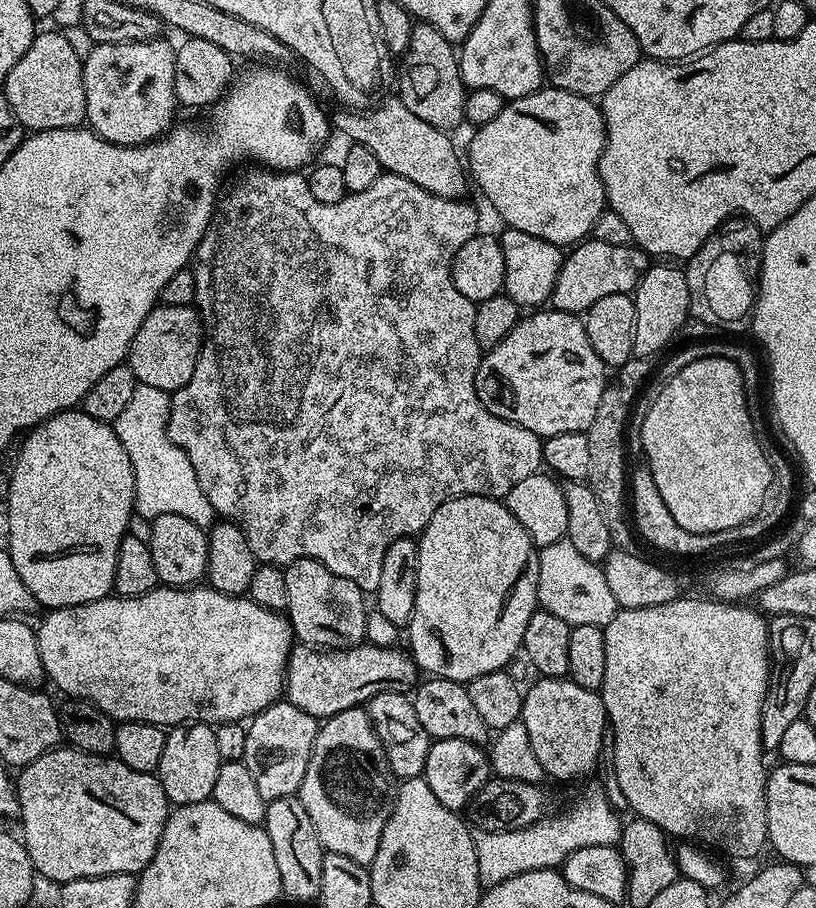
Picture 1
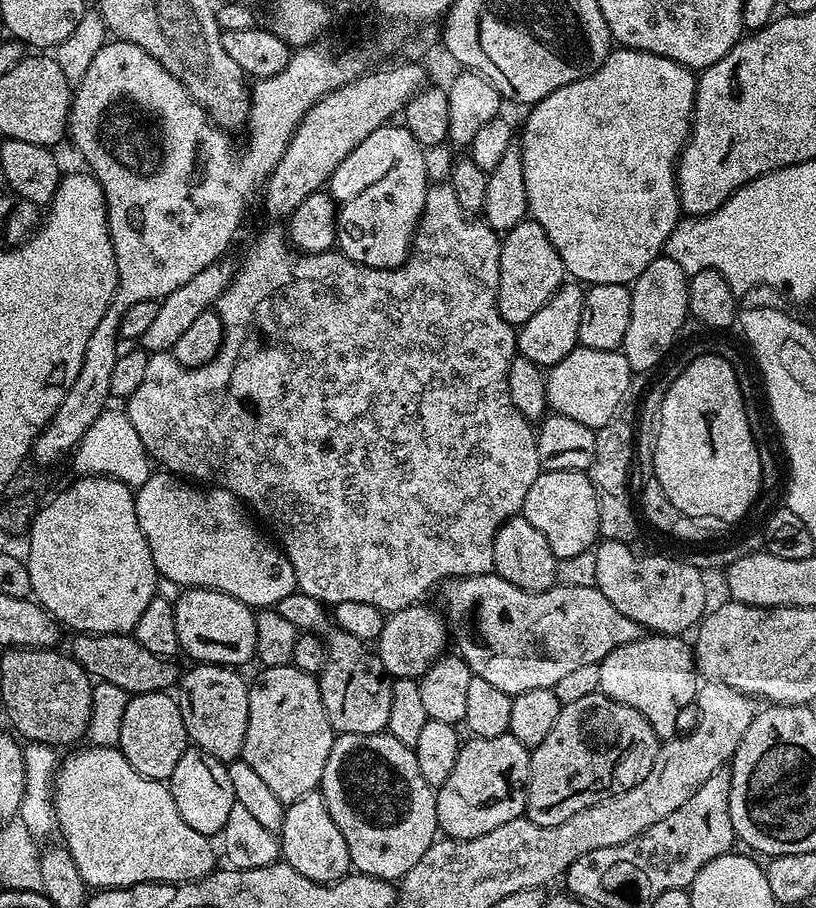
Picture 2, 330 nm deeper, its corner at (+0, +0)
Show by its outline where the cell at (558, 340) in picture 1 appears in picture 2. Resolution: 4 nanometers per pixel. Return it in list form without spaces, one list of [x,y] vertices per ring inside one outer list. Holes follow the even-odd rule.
[[[578,346],[562,362],[546,372],[546,394],[548,407],[557,416],[574,418],[574,422],[582,422],[582,426],[598,429],[606,426],[610,418],[624,401],[626,390],[633,378],[630,362],[626,362],[623,351],[594,350]]]

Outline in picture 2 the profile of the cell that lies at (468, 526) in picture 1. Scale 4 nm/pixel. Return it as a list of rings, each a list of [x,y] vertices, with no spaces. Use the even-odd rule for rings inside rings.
[[[417,602],[409,606],[409,608],[403,608],[397,612],[391,613],[385,619],[382,626],[379,639],[375,641],[374,648],[378,653],[385,673],[392,678],[419,678],[424,675],[424,671],[430,667],[430,665],[439,660],[441,656],[445,655],[447,644],[450,644],[450,633],[448,631],[448,625],[441,613],[436,612],[432,608],[427,608],[427,603]]]

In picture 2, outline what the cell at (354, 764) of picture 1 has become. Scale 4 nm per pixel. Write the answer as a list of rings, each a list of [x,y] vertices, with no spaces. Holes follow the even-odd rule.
[[[387,730],[378,734],[339,733],[318,789],[346,838],[352,868],[361,876],[399,881],[438,839],[436,793],[418,770],[415,751]]]

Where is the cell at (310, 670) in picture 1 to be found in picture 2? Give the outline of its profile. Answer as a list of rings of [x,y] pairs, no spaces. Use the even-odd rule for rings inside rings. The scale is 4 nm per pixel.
[[[106,632],[103,634],[76,634],[71,637],[72,659],[84,667],[89,677],[97,681],[118,686],[123,692],[159,692],[177,687],[182,675],[181,669],[176,669],[176,660],[165,658],[158,654],[150,654],[146,646],[136,641],[135,635]]]

